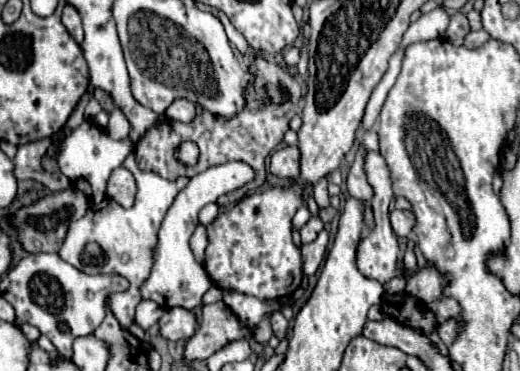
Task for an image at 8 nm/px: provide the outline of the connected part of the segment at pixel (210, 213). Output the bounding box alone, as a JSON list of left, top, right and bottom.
[199,203,219,225]

